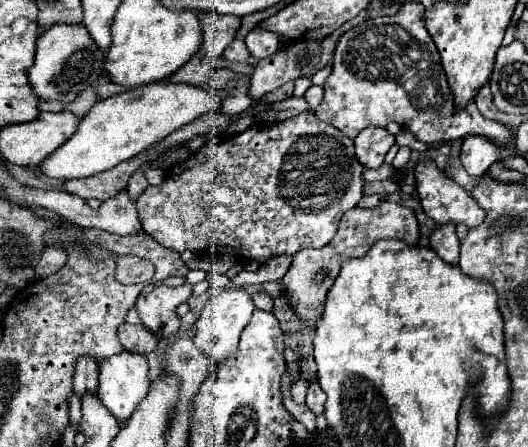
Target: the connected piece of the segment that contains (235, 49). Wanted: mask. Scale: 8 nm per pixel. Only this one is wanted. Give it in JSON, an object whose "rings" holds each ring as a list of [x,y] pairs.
{"rings":[[[234,40],[226,46],[224,50],[224,56],[230,60],[230,62],[244,62],[250,58],[250,52],[246,48],[246,44],[242,40]]]}

